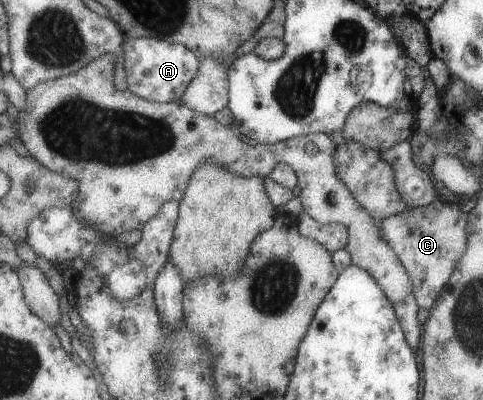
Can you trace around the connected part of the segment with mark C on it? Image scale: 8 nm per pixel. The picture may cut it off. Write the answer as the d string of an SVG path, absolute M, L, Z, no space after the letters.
M433 197L430 203L408 207L377 223L380 227L380 238L390 246L411 279L412 293L418 308L428 312L434 305L458 259L466 250L466 223L466 212L460 211L454 204L440 201L437 197Z

